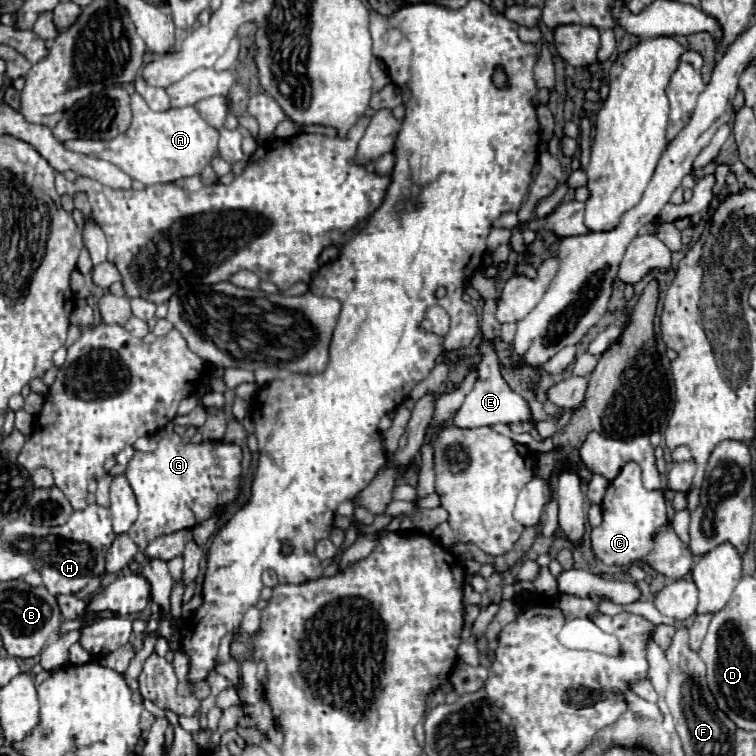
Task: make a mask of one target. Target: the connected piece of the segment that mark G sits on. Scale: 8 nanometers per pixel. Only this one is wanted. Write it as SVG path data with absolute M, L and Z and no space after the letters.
M171 434L159 442L155 452L135 452L125 474L139 504L139 518L129 530L131 540L145 550L157 536L193 528L207 520L215 512L215 506L227 506L239 496L239 476L241 448L237 444L183 444L179 434Z

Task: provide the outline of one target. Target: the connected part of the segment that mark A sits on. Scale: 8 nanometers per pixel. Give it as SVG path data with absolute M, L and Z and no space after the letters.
M135 92L131 94L133 122L127 132L113 140L67 140L65 148L85 156L107 160L127 172L133 180L147 186L159 182L175 182L187 176L201 174L201 170L211 162L213 150L219 142L219 132L213 130L199 114L195 106L171 108L165 112L153 112L145 100Z

